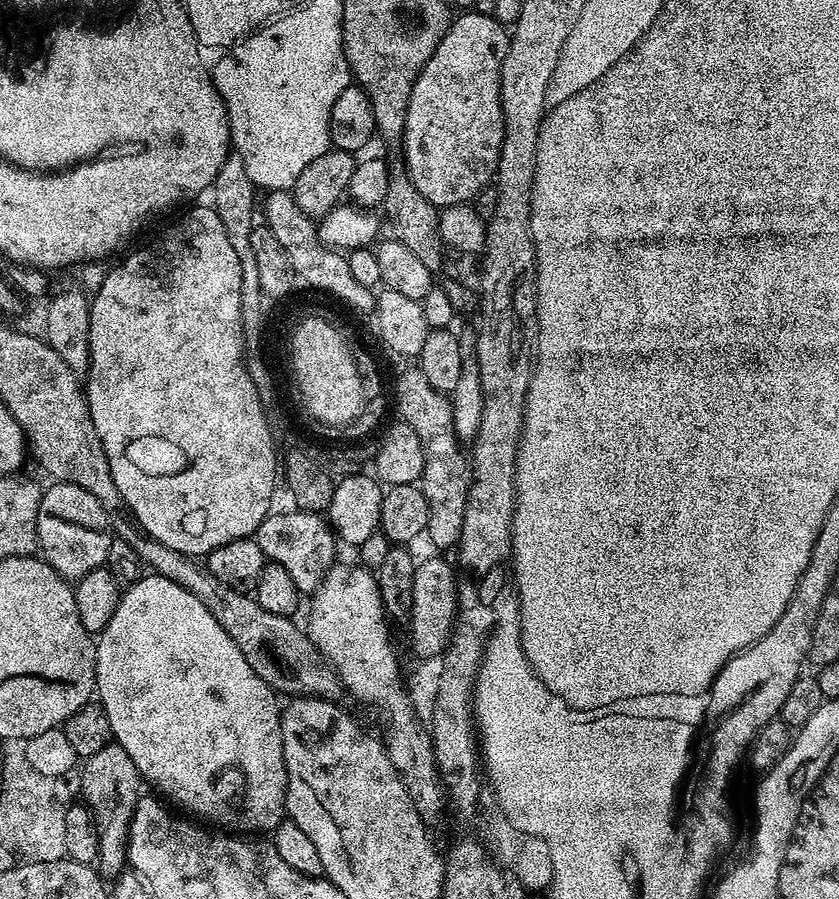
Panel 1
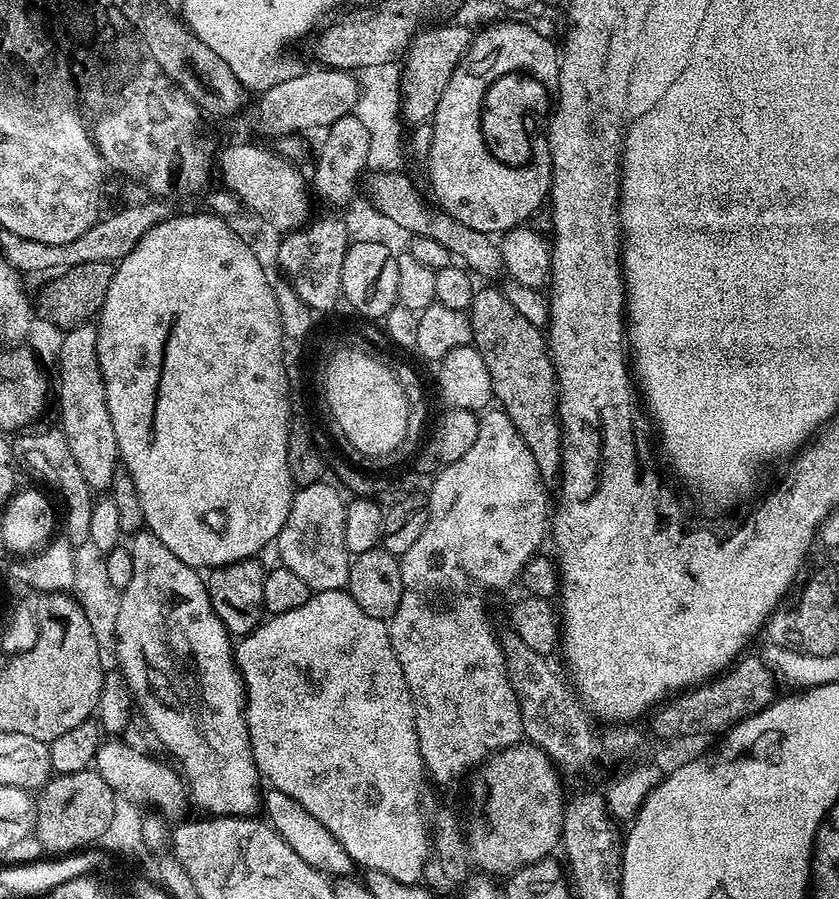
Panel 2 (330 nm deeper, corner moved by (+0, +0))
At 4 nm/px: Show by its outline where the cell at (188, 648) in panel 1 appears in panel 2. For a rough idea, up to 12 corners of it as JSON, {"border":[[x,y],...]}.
{"border":[[131,540],[114,656],[213,817],[262,804],[233,637],[197,569]]}

